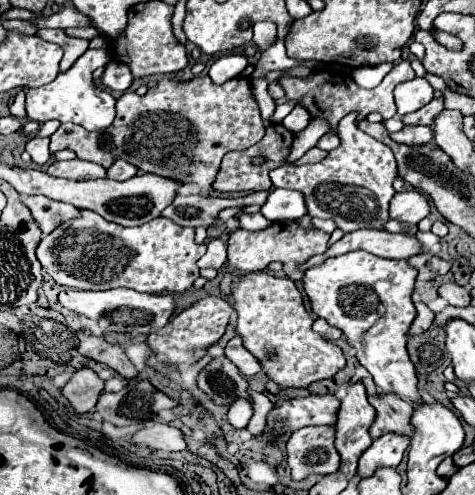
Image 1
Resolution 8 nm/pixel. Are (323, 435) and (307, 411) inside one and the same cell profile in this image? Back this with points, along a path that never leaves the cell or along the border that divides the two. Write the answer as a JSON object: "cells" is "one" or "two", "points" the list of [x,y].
{"cells":"two","points":[[290,432],[294,433],[296,430],[302,429],[306,426],[335,426]]}

